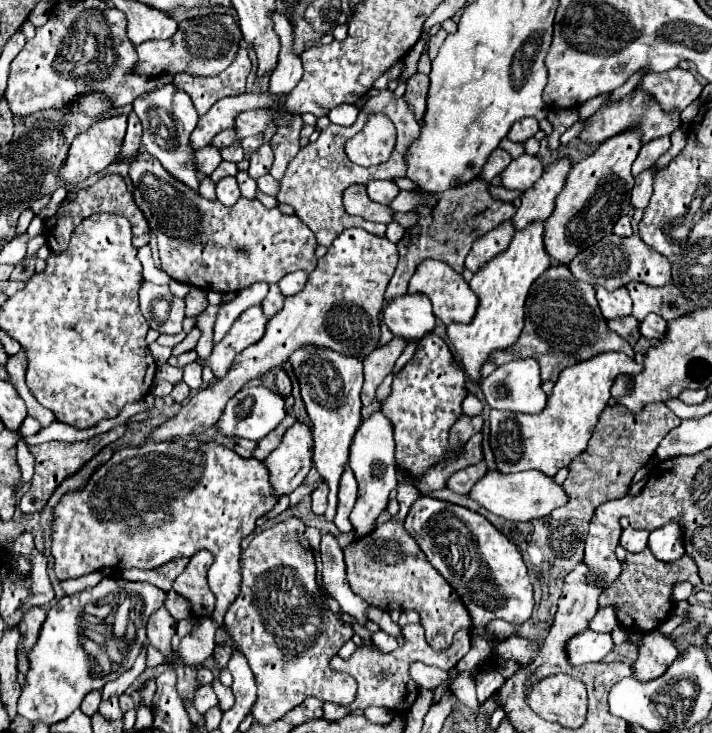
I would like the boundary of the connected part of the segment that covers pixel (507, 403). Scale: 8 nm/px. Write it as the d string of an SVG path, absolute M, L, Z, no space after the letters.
M532 358L514 360L504 366L498 366L496 372L492 372L488 378L482 380L480 388L484 392L488 406L496 408L496 410L538 414L546 406L546 394L542 392L542 384L540 384L540 366Z

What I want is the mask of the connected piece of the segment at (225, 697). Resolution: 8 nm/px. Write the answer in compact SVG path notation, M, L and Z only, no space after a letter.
M214 680L214 682L212 682L212 688L214 688L214 692L216 692L218 700L220 700L220 710L232 708L232 704L234 704L234 694L232 694L232 690L226 688L226 686L222 686L220 680Z

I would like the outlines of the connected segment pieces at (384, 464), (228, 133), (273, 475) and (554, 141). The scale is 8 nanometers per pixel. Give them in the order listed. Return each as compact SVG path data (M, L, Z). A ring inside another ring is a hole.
M378 410L368 420L360 424L360 428L354 434L352 446L350 446L350 460L348 466L352 468L356 482L358 482L358 500L354 510L350 512L350 524L354 528L354 540L360 540L368 536L374 530L374 522L380 516L380 512L388 506L388 494L398 486L396 482L396 460L394 460L394 430L390 420Z
M230 128L230 130L222 130L222 132L218 132L214 138L212 138L212 146L216 146L218 150L222 150L222 148L226 148L226 146L230 146L232 142L236 142L236 134L234 134L234 130Z
M296 422L282 436L280 446L264 458L274 496L292 494L306 478L312 466L312 430Z
M554 108L548 112L548 122L554 124L554 130L552 134L546 138L548 140L548 150L556 150L560 144L558 144L558 138L562 136L562 132L566 132L572 124L578 122L578 110L576 108Z

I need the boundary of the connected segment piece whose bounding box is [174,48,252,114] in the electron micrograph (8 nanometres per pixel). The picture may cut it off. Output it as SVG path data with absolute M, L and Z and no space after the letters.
M240 48L236 60L222 74L210 78L176 74L174 84L192 98L198 114L206 114L220 98L244 94L246 78L250 72L252 72L252 62L248 58L248 50Z

